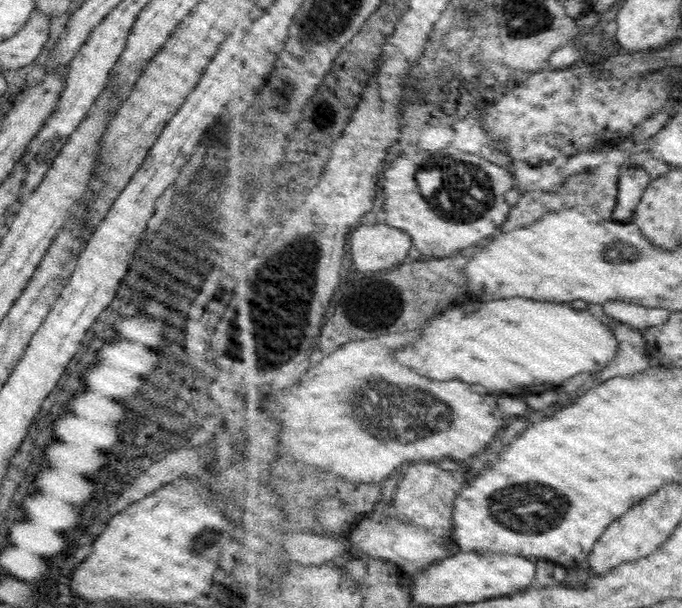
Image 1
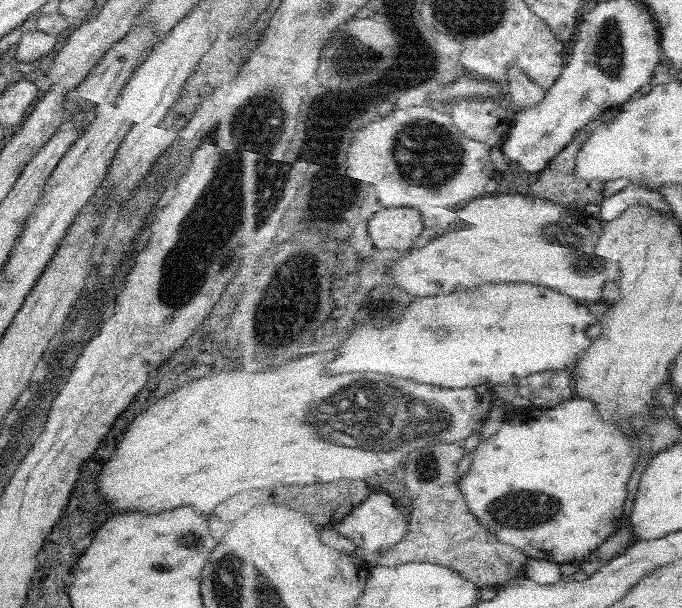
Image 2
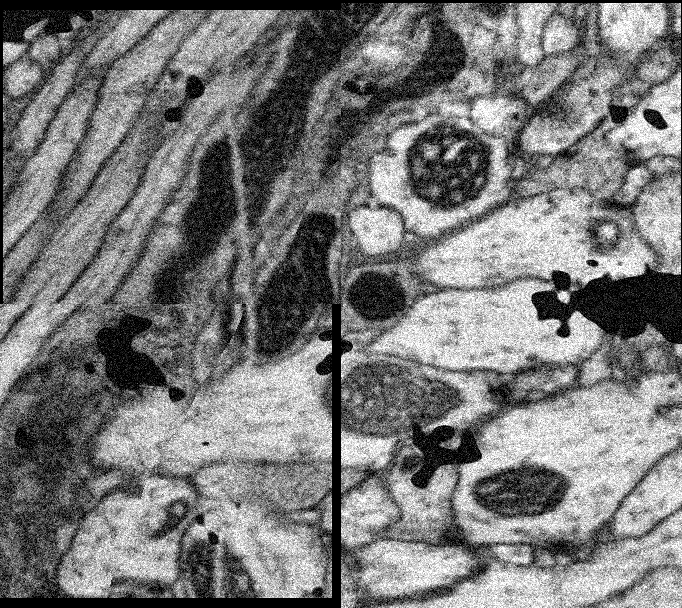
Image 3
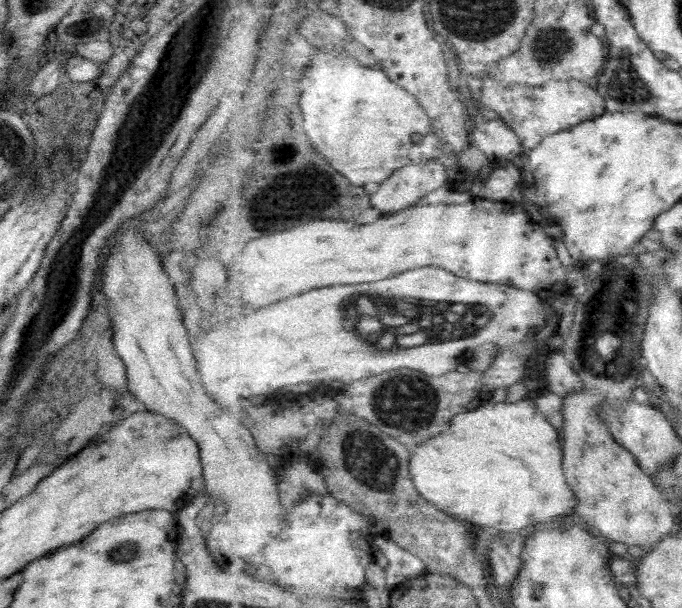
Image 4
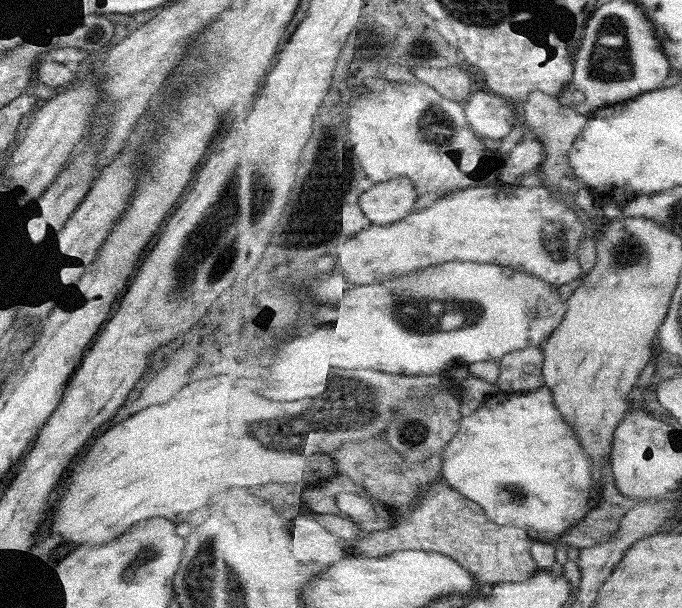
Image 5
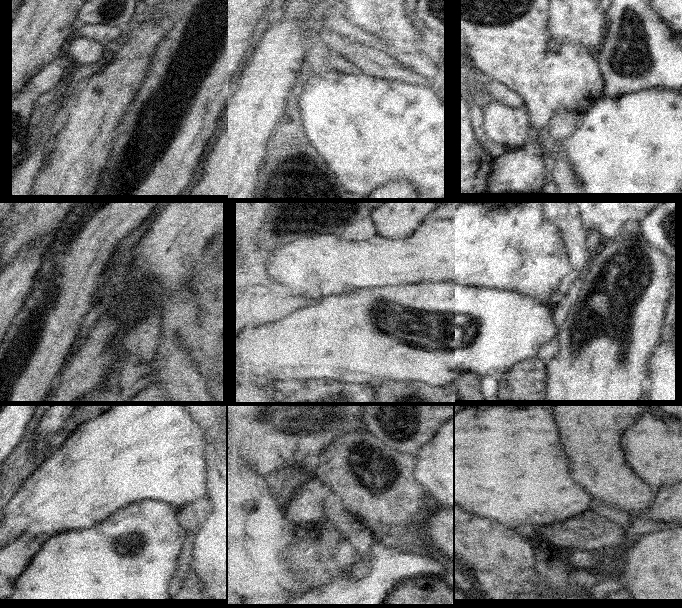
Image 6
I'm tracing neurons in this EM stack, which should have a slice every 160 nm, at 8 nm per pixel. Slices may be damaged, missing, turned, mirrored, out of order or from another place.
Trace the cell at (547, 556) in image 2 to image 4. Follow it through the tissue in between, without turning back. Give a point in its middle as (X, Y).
(502, 466)

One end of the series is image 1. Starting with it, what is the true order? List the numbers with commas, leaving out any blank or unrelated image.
1, 3, 2, 5, 6, 4

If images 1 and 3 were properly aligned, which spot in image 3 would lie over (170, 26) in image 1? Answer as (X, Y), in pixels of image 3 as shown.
(156, 64)

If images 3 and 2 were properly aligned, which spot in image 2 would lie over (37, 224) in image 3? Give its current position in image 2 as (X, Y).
(52, 204)

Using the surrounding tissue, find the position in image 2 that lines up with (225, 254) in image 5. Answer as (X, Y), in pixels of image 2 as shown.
(230, 243)

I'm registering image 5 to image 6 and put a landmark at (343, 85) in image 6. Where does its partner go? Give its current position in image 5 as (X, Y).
(357, 74)

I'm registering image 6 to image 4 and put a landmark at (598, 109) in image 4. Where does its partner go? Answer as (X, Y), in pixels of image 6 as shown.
(610, 90)

